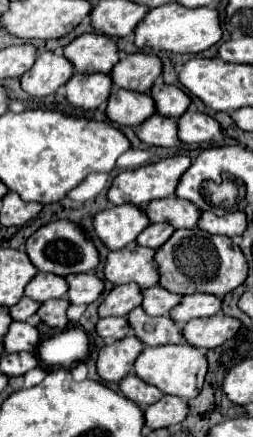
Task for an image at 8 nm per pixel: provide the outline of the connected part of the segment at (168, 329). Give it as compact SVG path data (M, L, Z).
M135 307L127 315L129 327L133 329L135 337L143 345L167 345L167 343L183 343L181 329L175 325L171 317L149 317L141 307Z

